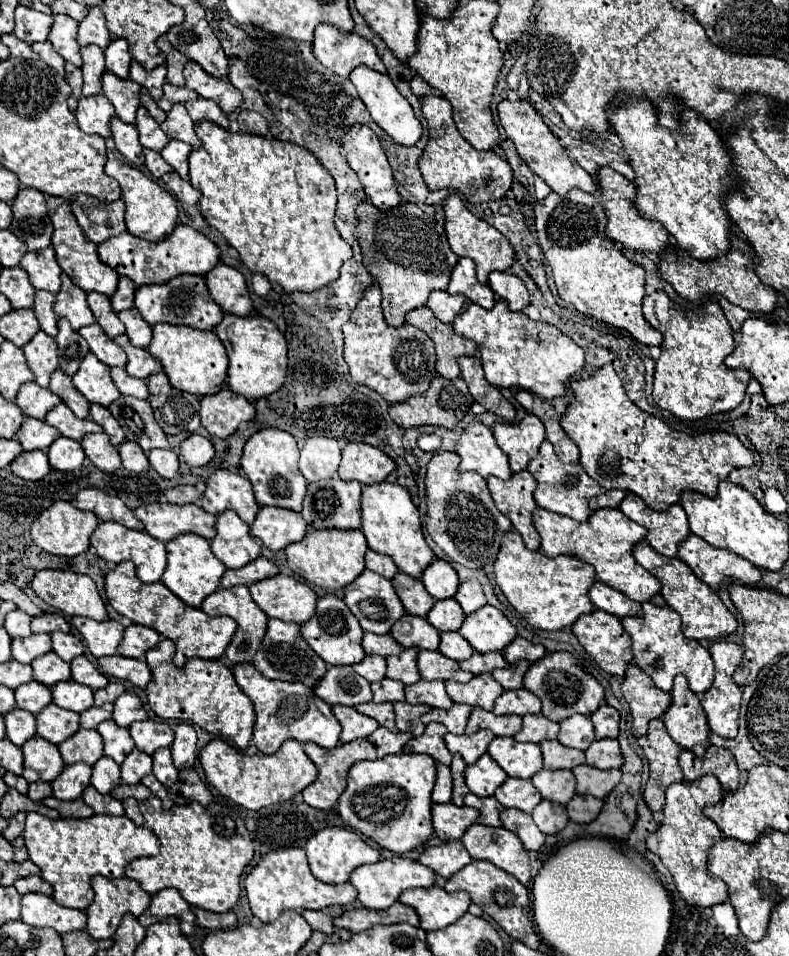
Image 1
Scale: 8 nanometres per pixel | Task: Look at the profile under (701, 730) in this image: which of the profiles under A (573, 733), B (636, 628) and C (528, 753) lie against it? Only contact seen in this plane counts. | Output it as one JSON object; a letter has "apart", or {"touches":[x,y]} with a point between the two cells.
{"A":"apart","B":{"touches":[687,682]},"C":"apart"}

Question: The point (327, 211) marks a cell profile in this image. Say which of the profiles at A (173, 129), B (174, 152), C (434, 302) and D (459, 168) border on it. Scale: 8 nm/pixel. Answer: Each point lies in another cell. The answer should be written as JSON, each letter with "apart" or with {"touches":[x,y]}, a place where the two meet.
{"A":{"touches":[197,136]},"B":{"touches":[188,165]},"C":"apart","D":"apart"}

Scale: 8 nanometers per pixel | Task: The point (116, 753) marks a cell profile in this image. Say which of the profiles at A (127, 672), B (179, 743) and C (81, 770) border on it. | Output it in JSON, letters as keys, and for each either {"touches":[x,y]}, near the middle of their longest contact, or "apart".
{"A":"apart","B":"apart","C":"apart"}

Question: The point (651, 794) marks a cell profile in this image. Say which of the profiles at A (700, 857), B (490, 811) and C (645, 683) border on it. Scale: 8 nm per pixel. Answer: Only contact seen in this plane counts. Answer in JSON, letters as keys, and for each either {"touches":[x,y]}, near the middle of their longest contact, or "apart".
{"A":{"touches":[666,790]},"B":"apart","C":{"touches":[648,723]}}

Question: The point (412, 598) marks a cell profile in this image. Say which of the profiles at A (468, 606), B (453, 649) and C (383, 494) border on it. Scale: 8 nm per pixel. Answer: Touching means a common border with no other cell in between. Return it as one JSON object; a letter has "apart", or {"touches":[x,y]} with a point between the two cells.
{"A":"apart","B":"apart","C":{"touches":[409,575]}}

